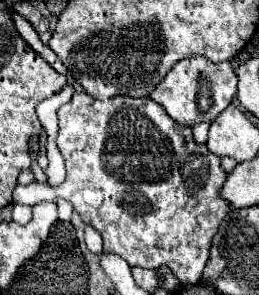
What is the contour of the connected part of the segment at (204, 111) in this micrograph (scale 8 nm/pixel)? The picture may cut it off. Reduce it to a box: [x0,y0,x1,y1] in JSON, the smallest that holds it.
[151,56,237,126]

